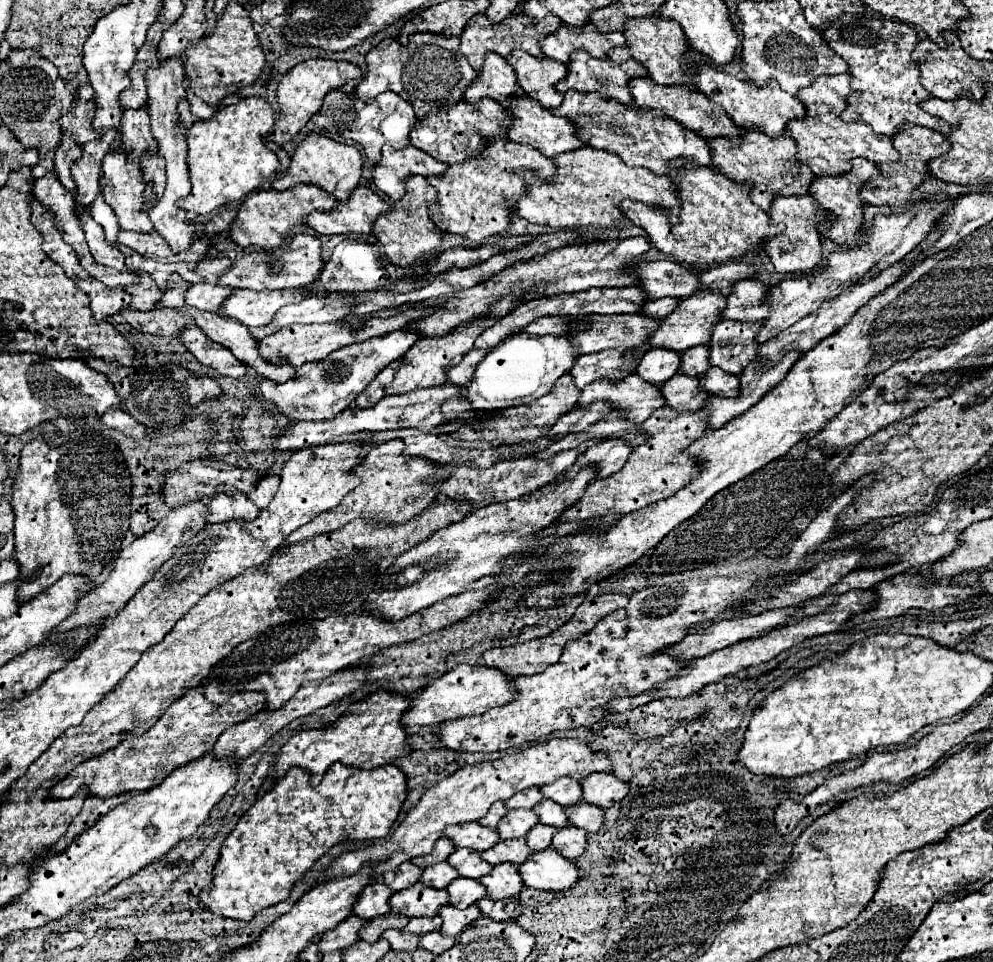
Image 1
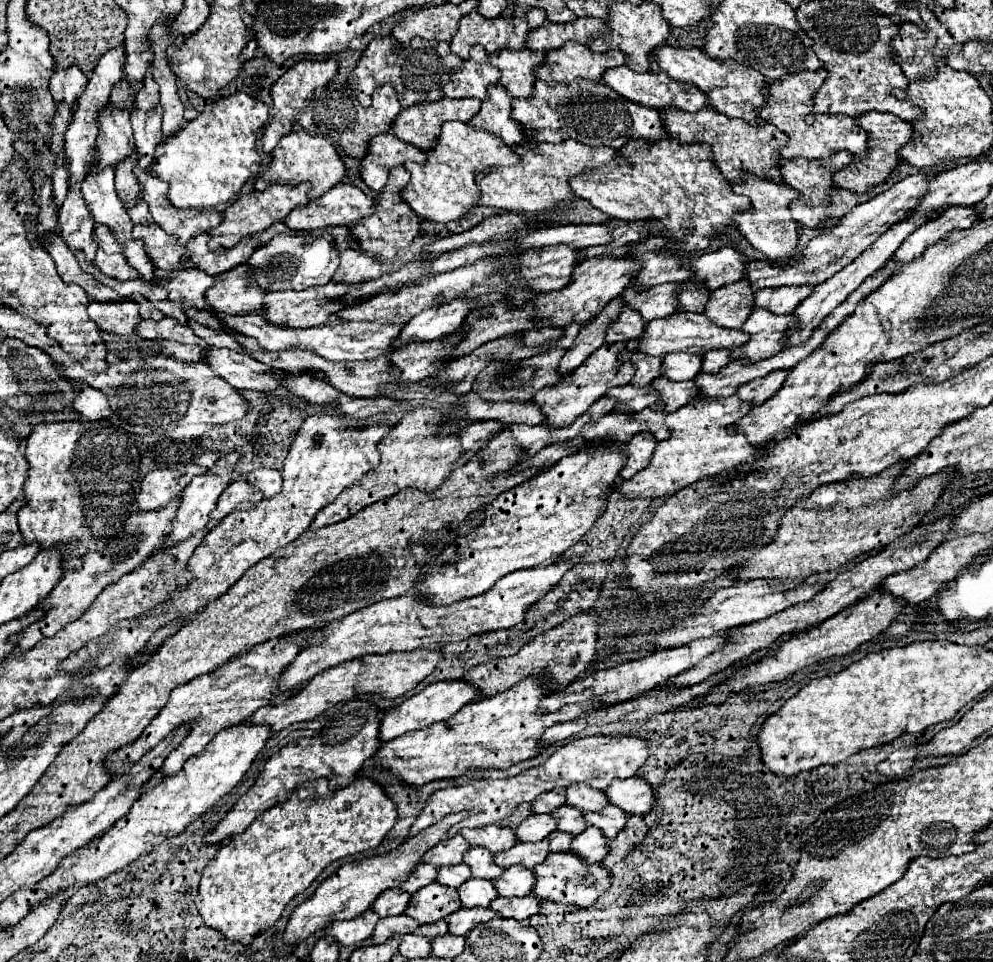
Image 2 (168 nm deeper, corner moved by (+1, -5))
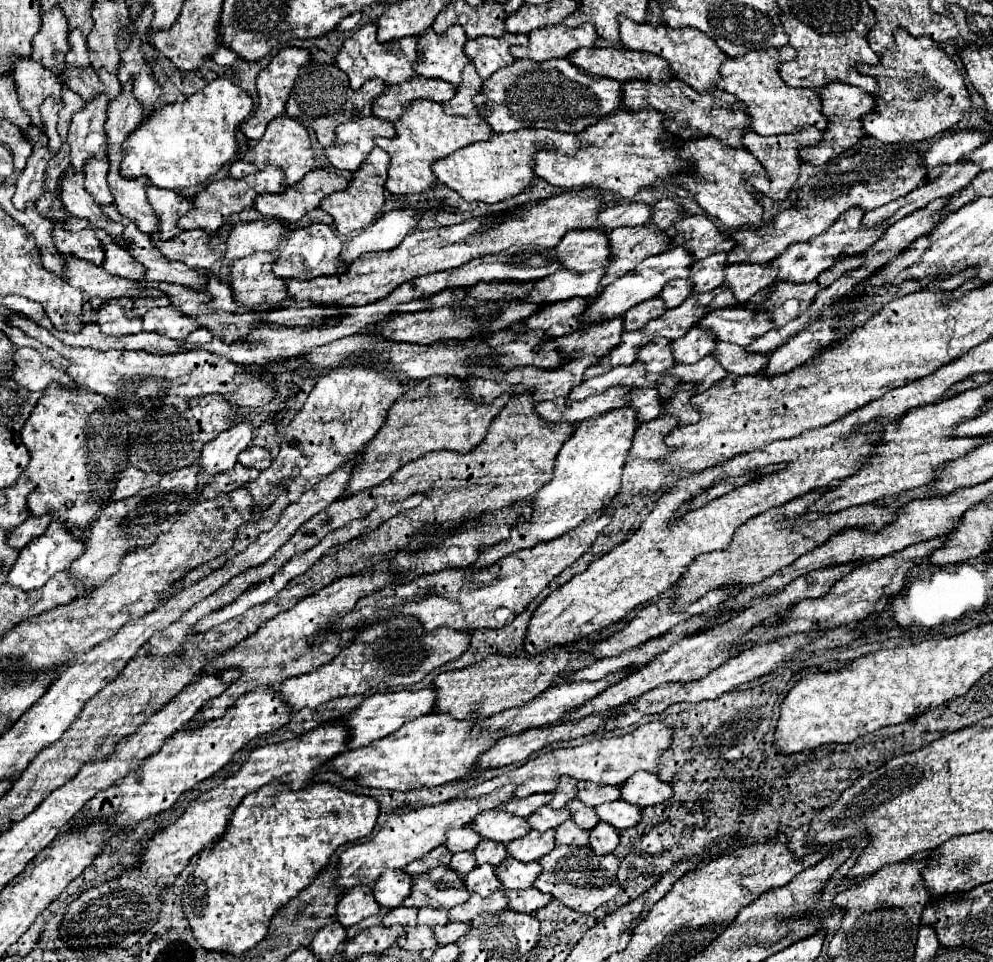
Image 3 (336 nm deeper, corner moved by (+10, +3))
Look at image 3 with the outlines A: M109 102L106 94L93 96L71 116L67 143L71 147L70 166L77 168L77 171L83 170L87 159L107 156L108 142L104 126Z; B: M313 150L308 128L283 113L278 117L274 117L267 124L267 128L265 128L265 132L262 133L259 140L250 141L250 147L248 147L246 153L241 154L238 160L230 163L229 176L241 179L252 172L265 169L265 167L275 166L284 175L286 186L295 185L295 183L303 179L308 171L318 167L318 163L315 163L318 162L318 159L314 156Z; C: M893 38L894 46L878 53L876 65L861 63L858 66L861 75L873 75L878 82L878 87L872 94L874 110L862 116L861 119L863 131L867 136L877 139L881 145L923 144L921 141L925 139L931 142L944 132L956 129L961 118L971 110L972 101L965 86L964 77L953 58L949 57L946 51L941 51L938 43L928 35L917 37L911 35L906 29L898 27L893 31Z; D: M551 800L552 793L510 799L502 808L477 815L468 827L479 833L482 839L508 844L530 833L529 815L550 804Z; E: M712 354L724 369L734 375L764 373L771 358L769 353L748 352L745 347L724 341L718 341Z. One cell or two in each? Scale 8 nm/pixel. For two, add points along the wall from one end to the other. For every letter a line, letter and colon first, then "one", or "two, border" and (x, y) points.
A: one
B: one
C: one
D: two, border (502, 807), (504, 810), (527, 818)
E: one

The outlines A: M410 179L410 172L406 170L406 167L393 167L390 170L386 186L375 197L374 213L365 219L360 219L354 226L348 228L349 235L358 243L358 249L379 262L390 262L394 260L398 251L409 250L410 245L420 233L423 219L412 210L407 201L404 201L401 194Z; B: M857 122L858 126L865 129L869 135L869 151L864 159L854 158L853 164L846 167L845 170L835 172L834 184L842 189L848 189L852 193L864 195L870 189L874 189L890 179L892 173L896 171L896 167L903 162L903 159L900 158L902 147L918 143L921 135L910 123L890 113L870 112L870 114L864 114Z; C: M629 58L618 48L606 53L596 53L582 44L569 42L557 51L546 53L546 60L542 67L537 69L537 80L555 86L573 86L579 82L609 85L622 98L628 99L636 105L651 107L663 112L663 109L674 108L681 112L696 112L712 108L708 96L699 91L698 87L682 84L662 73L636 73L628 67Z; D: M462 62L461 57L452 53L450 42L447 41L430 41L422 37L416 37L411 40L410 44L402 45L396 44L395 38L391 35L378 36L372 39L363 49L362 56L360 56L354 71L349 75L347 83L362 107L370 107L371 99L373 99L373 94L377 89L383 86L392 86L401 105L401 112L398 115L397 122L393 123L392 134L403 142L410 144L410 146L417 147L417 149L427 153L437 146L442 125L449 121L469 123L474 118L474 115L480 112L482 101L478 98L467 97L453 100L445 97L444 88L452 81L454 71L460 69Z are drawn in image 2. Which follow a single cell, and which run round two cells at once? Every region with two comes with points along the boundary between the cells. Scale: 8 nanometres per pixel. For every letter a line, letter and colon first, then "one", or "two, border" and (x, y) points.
A: one
B: one
C: two, border (627, 66), (622, 65), (609, 68), (601, 77), (603, 83)
D: two, border (445, 97), (434, 102), (417, 103), (401, 110)

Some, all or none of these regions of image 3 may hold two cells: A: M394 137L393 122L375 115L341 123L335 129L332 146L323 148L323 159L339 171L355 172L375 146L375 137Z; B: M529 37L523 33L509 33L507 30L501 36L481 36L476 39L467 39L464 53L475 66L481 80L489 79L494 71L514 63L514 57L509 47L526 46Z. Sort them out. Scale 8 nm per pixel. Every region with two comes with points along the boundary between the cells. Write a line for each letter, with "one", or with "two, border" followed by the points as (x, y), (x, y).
A: one
B: one

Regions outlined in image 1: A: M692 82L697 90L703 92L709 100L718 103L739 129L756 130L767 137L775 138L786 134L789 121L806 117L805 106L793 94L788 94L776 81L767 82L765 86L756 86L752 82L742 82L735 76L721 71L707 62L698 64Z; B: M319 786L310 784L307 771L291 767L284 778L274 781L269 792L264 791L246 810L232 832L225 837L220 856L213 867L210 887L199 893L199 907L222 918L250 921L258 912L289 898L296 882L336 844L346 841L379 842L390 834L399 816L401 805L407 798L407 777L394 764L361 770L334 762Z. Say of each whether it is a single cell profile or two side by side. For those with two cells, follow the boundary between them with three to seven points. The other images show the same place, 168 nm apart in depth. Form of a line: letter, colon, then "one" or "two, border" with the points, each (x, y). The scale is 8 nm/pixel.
A: one
B: one

